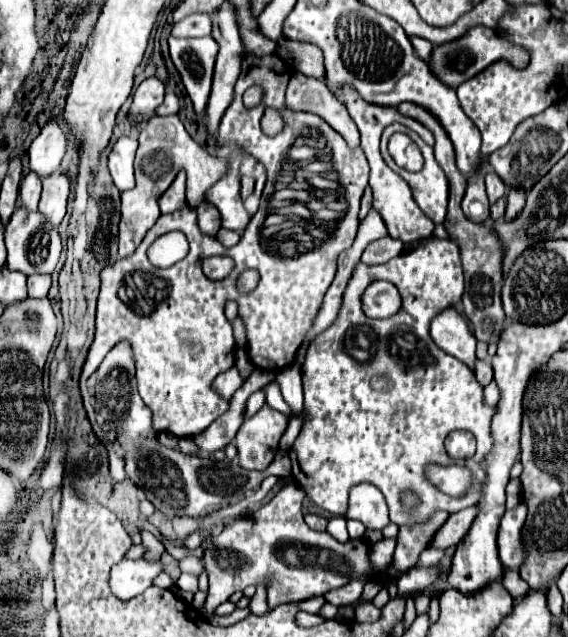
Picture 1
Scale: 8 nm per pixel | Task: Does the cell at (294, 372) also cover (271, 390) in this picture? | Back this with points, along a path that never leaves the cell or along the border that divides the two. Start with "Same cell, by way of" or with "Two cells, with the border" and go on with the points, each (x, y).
Two cells, with the border (274, 382), (280, 387), (280, 392), (282, 392), (283, 399), (285, 399), (287, 404), (292, 408), (294, 416)

